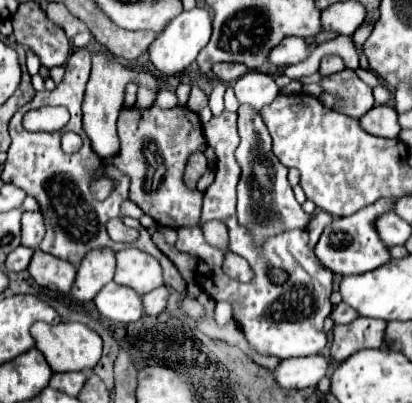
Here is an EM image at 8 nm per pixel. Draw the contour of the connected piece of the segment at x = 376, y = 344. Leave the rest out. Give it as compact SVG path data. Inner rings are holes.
M356 318L350 324L334 326L332 330L332 358L334 360L346 360L358 350L364 348L380 348L384 344L384 332L386 332L384 320L374 318Z

